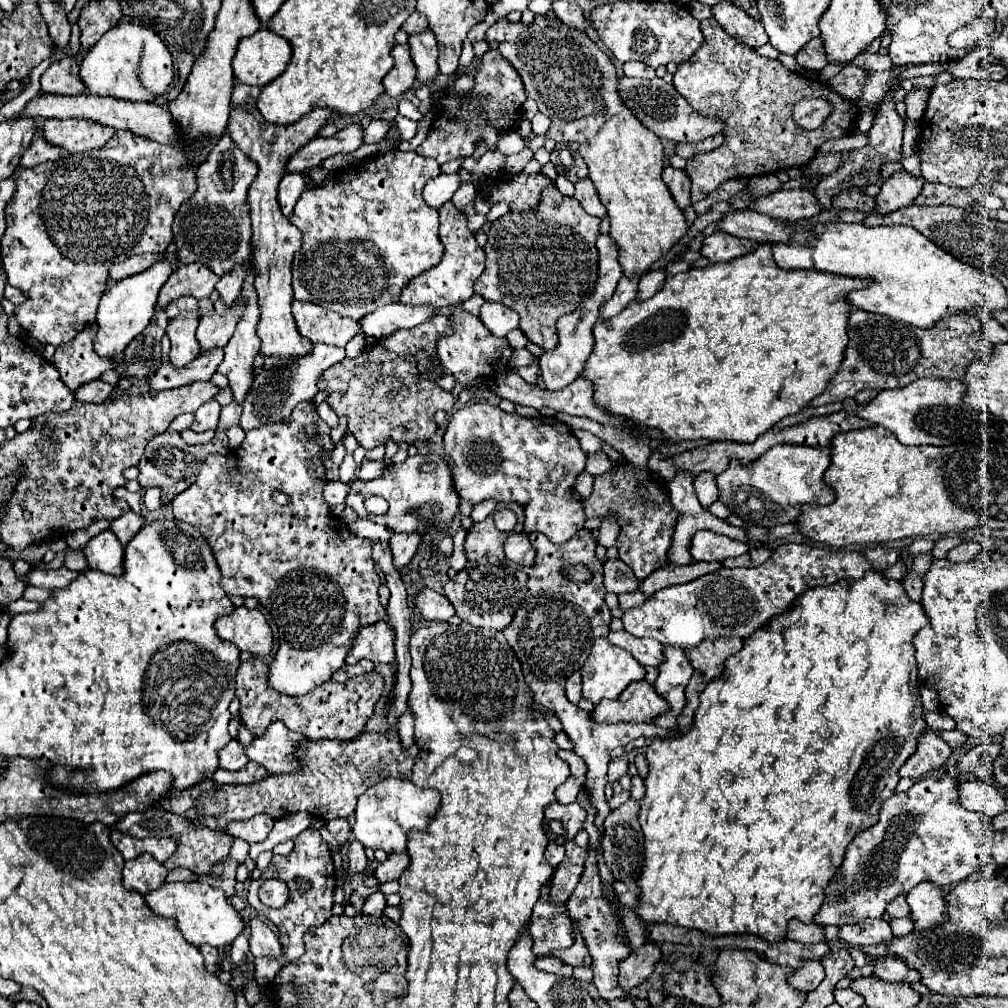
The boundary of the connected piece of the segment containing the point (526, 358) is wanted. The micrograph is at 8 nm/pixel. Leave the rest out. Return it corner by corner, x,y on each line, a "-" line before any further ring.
521,348
521,350
515,350
513,356
511,356
511,366
513,368
519,368
519,366
531,366
535,360
535,356
527,350
527,348

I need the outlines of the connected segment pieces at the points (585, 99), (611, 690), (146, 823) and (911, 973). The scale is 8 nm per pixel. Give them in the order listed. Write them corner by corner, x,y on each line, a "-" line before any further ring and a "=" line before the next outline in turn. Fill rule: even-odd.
537,16
529,26
529,36
523,36
521,42
499,44
499,52
521,74
527,96
539,104
539,112
553,120
544,135
529,141
529,147
536,152
547,139
581,144
589,178
611,218
609,236
613,236
619,246
623,274
629,278
647,274
651,266
687,234
687,218
683,210
677,208
675,198
661,178
661,140
645,128
615,94
615,64
585,34
565,30
557,18
549,20
547,16
=
597,638
593,642
591,654
581,668
583,676
583,698
591,700
593,704
601,702
601,696
619,696
633,680
645,678
645,668
625,650
615,648
607,638
=
145,810
145,812
133,812
133,814
125,814
125,818
121,818
121,822
117,822
115,826
117,830
131,834
135,838
175,838
177,840
177,850
175,854
165,862
165,868
189,868
195,874
203,876
209,874
211,868
217,862
223,862
229,856
231,844
233,844
233,836
229,836
227,832
217,832
217,830
209,830
205,826
201,826
201,822
189,822
187,818
181,818
177,814
171,814
167,810
=
877,956
873,958
875,966
873,966
873,974
889,980
889,982
919,982
919,974
911,968
907,968
907,964
897,958
897,956

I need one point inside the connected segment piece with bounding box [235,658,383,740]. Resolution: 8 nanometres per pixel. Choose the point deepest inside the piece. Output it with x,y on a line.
332,710

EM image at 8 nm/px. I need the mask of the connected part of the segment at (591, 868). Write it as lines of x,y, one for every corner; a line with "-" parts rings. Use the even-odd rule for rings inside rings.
585,788
579,790
579,796
577,796
577,804
581,808
585,808
587,812
587,818
585,818
585,830
589,834
589,848
587,848
587,862
585,862
585,870
581,874
581,880
577,884
577,888
573,890
569,902
567,902
567,910
569,910
569,916
571,918
577,918
581,922
581,934
585,938
585,944
589,946
589,954
593,958
593,984
595,988
599,990
599,996
605,1000
605,1002
611,1002
611,1000
617,1000
617,998
627,998
625,990
619,986
617,982
617,962
621,962
621,958
627,958
631,954
631,948
629,948
629,942
627,938
621,934
621,928
619,928
619,922
617,922
617,914
613,912
613,906
609,904
609,900
605,898
603,894
603,884
601,884
601,876
599,876
599,868
597,868
597,850
601,848
601,836
603,836
603,830
599,830
595,826
595,816
597,816
597,808
593,806
593,802
589,802
589,794

